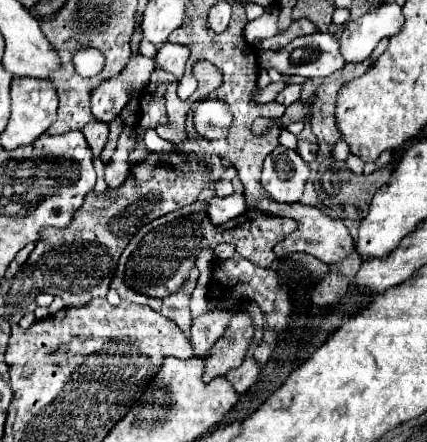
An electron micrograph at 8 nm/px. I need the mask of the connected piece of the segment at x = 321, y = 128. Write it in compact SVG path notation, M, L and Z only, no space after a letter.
M366 59L366 63L346 63L330 77L314 77L304 81L300 103L306 105L310 111L310 127L318 141L334 145L342 137L334 115L338 89L348 79L360 77L364 71L368 71L370 65L372 65L372 59Z

